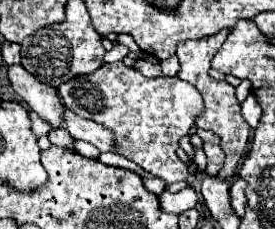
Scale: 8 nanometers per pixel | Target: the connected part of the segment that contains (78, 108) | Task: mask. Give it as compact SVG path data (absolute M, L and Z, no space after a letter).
M105 63L87 77L75 77L59 87L59 97L79 117L97 121L113 131L119 155L137 163L151 175L167 183L185 181L189 177L187 165L177 157L177 141L189 133L195 115L203 111L203 97L179 77L147 79L137 69L119 63Z

